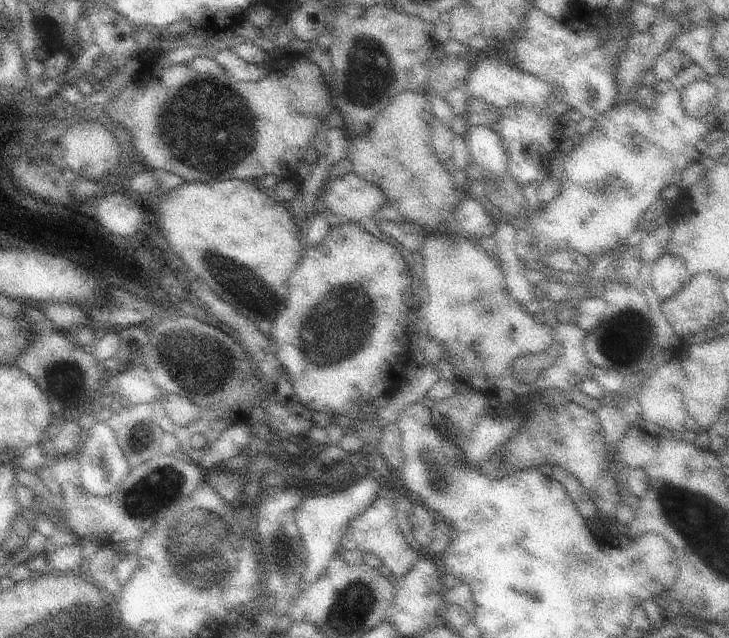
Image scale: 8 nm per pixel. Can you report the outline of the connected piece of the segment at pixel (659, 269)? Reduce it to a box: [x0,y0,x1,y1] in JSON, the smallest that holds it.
[651,252,691,302]

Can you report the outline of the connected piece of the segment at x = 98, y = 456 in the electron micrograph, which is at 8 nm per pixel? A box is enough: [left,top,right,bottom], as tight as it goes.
[75,418,129,496]

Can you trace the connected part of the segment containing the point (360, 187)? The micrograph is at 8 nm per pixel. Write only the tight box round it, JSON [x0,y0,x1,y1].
[319,172,385,222]

